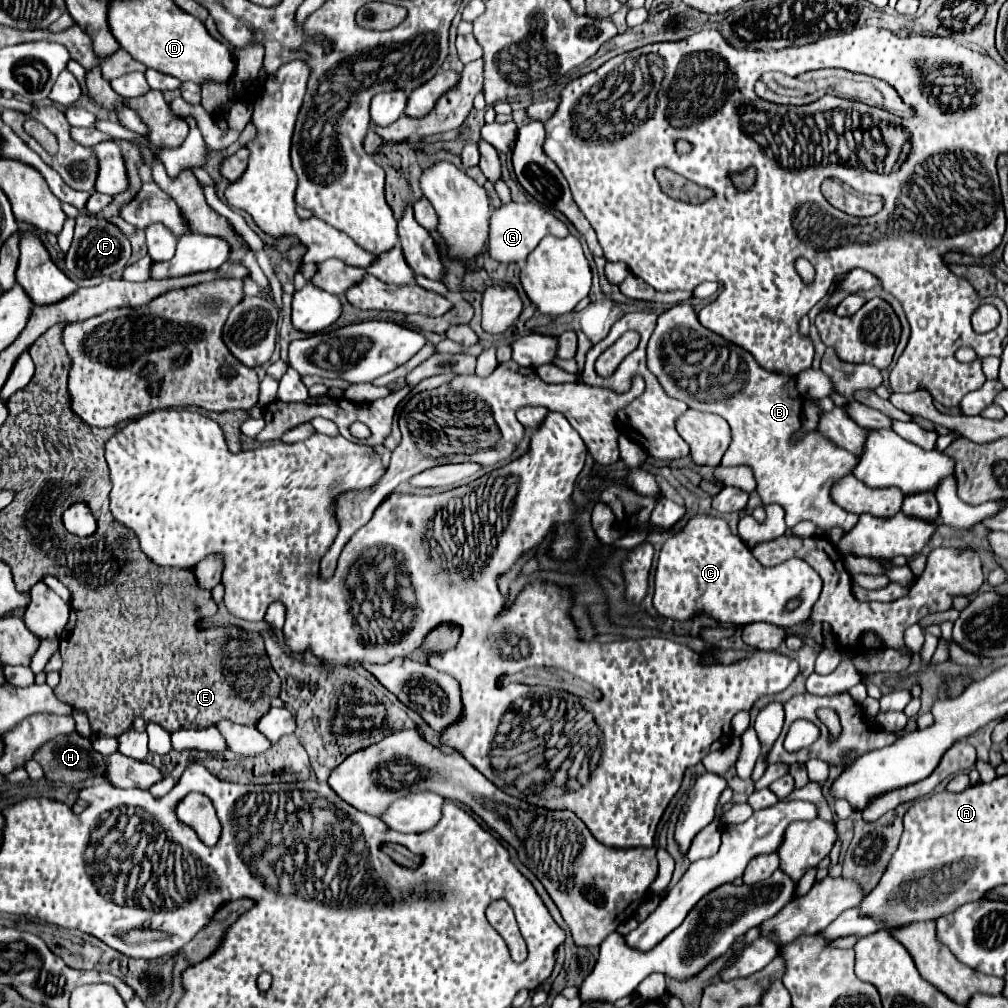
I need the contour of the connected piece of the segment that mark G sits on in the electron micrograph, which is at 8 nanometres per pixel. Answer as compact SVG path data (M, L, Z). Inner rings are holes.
M534 200L526 203L508 203L508 205L502 205L500 209L496 209L490 217L488 253L492 259L496 259L500 263L522 263L546 235L564 239L564 237L568 237L568 229L560 219L556 219L552 215L548 208Z

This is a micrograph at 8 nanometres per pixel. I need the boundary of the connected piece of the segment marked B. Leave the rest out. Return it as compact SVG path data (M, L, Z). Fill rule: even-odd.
M680 303L658 317L656 329L648 341L648 369L658 377L670 397L684 401L690 409L710 411L728 421L732 441L722 463L750 465L762 503L782 505L788 527L808 519L824 533L834 527L850 531L856 525L858 515L836 505L830 489L846 477L846 473L856 469L856 455L824 441L816 431L810 431L798 443L790 443L790 435L800 429L802 411L802 397L796 391L796 379L762 369L746 349L704 329L696 311L692 311L690 303ZM696 349L702 349L702 363L688 367L686 357ZM696 369L702 371L702 379L698 379L698 375L690 379L690 371L694 373Z

